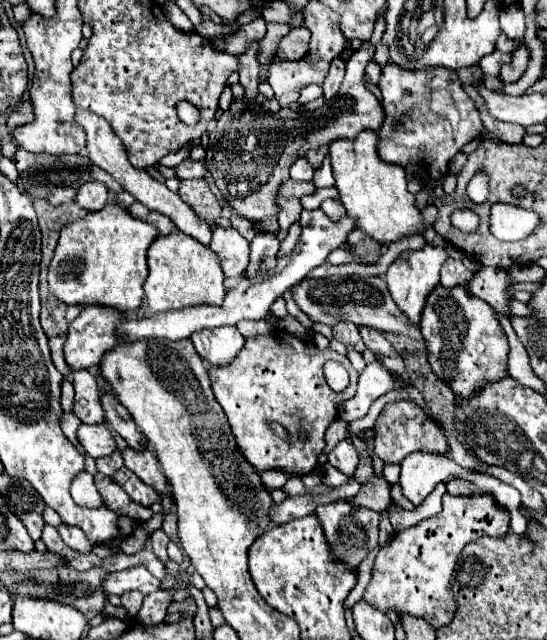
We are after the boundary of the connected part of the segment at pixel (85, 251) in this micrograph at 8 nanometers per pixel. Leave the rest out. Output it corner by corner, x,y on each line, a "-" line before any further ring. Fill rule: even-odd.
105,204
99,212
67,224
61,230
55,254
49,264
49,292
59,302
83,306
109,306
123,314
135,312
143,302
143,282
147,280
147,248
157,238
157,230
131,218
119,204

